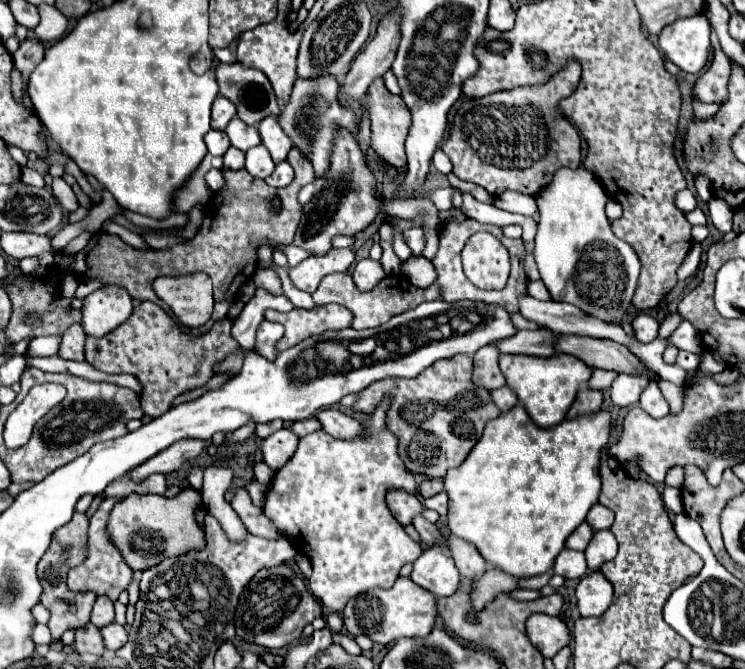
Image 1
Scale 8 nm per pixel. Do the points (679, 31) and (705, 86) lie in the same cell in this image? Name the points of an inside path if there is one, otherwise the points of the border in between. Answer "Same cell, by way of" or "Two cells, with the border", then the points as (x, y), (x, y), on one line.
Two cells, with the border (700, 74), (708, 67), (710, 59), (712, 58), (713, 49), (710, 40), (711, 28)

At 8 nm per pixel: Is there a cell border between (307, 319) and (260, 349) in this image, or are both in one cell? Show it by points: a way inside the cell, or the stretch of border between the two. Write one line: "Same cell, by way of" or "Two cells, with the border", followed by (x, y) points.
Two cells, with the border (265, 319), (269, 320), (270, 322), (280, 323), (285, 328), (284, 337), (277, 343), (277, 349), (279, 350), (279, 352)

